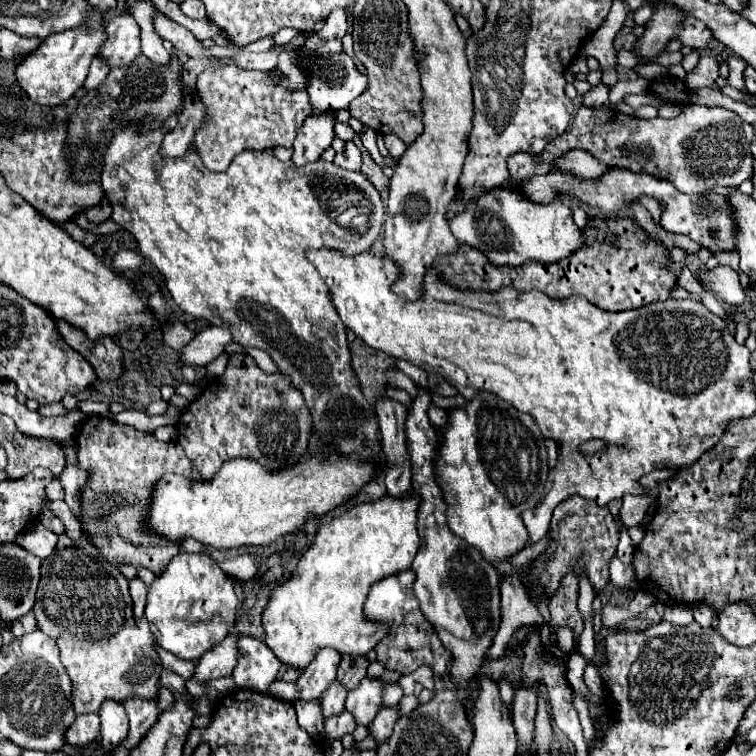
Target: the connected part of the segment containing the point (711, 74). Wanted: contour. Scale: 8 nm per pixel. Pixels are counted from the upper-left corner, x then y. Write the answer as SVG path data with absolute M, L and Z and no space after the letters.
M701 56L699 66L687 74L685 88L689 92L699 92L701 88L715 86L715 80L719 78L719 66L713 56Z

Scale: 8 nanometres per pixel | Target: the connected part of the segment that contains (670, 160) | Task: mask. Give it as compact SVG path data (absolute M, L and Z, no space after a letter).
M691 104L673 120L641 120L615 108L581 106L571 128L567 128L563 136L551 140L551 144L547 144L547 148L539 154L541 164L533 160L533 154L517 152L511 160L507 160L507 168L511 178L545 174L557 158L563 158L571 150L585 150L611 168L629 170L633 174L649 174L659 180L665 180L667 176L667 182L683 194L705 194L717 186L737 188L743 180L751 178L753 140L755 128L739 114L719 106Z

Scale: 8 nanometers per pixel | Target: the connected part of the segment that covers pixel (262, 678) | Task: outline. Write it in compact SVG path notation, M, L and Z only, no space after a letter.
M247 634L239 636L239 656L237 666L233 668L233 680L239 688L265 694L279 668L281 662L265 642L253 640L253 636Z

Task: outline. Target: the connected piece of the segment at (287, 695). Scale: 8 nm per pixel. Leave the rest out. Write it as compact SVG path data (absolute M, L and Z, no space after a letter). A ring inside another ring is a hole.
M273 682L273 696L279 696L279 700L295 700L297 698L297 686L287 682ZM279 686L279 690L277 690Z

